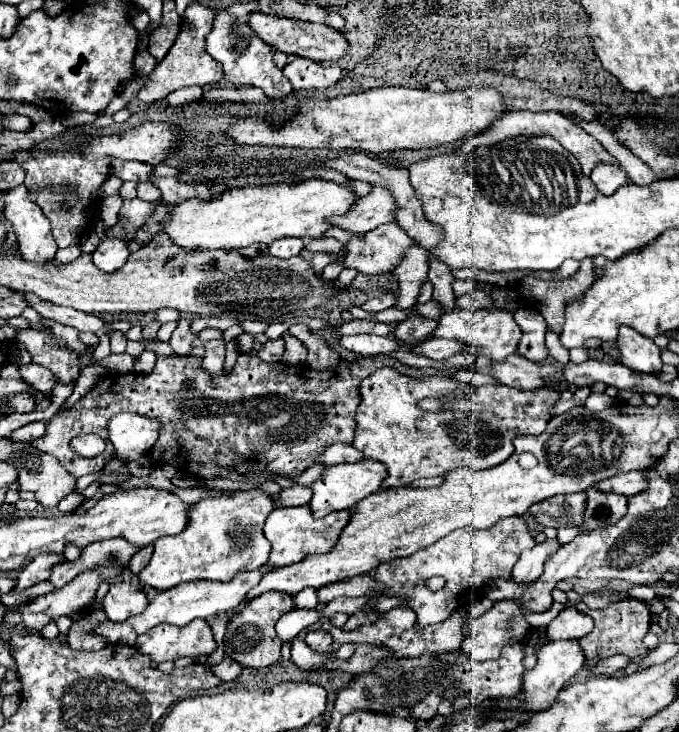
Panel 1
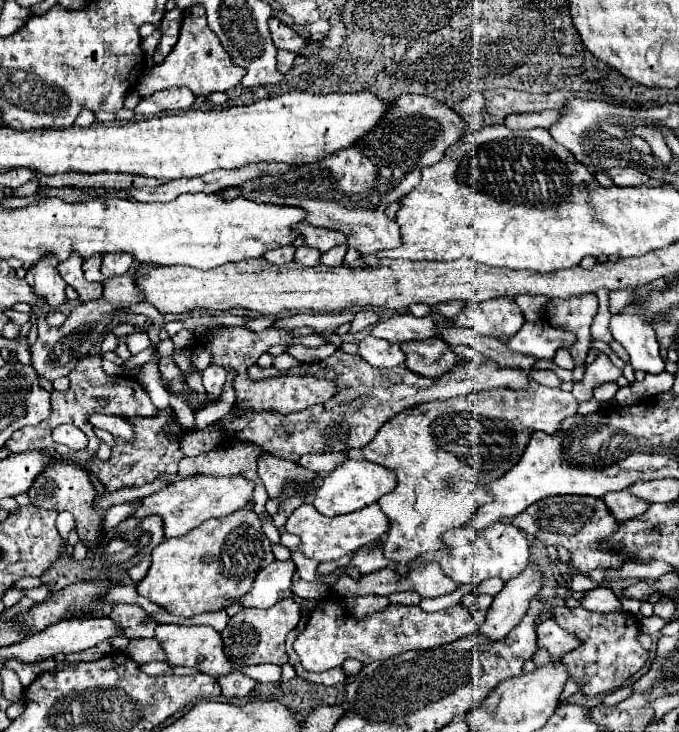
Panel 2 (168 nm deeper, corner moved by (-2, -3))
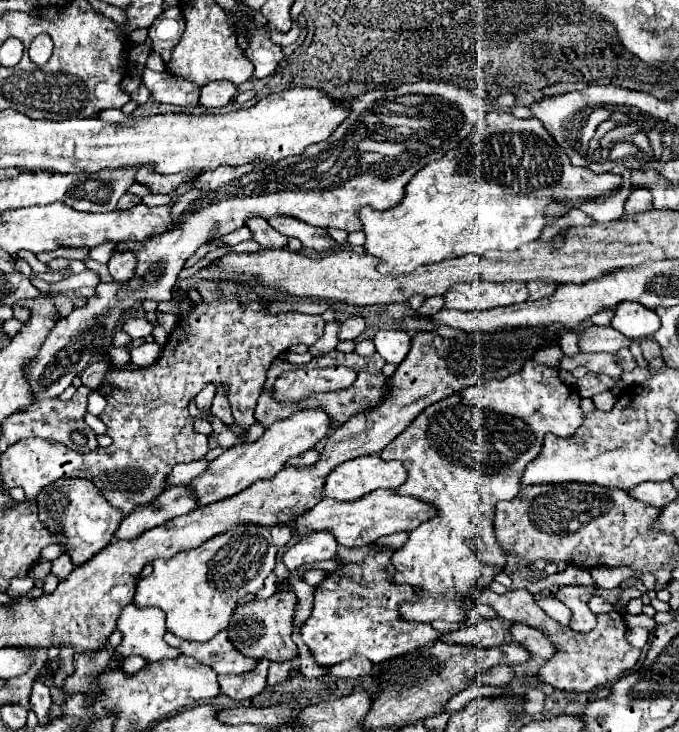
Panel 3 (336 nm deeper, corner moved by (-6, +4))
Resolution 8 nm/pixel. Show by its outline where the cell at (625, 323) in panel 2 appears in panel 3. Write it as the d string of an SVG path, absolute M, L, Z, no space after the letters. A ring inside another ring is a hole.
M624 302L616 308L612 328L632 340L642 340L660 328L660 318L654 310L644 308L640 302Z

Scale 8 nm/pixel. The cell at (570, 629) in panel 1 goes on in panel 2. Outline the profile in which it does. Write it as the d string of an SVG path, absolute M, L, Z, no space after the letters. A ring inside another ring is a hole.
M546 619L538 625L538 647L548 649L552 659L560 659L562 655L580 647L580 639L566 629L562 629L554 619Z

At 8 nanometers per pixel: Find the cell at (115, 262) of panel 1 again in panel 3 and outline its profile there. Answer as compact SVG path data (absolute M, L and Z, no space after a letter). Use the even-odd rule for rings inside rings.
M124 252L124 254L112 254L108 262L108 270L112 278L120 284L132 280L136 276L136 256L134 252Z

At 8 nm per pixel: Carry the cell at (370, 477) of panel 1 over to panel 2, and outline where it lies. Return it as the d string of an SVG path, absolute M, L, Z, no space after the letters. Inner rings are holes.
M344 461L338 469L334 469L332 473L326 473L322 479L322 485L316 489L314 493L314 501L312 505L326 517L336 517L336 515L344 515L344 513L352 513L358 509L364 509L372 503L376 503L382 495L386 495L388 491L392 491L396 487L396 475L382 467L382 465L374 465L370 461Z

